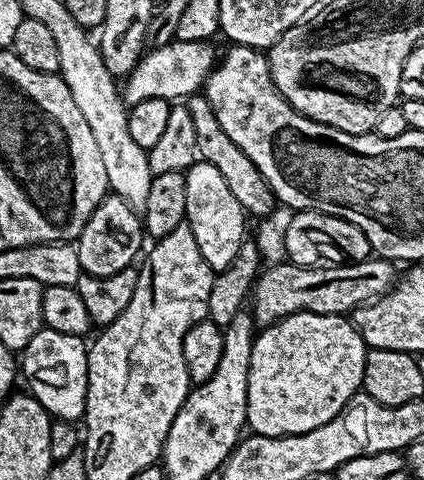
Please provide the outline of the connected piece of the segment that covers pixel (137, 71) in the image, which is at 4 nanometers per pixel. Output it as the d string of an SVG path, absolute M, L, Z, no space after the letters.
M175 39L163 46L147 50L125 80L126 85L124 84L122 91L124 103L130 107L139 101L150 99L162 99L174 103L188 98L189 95L197 94L216 64L212 45L207 40L182 42Z

